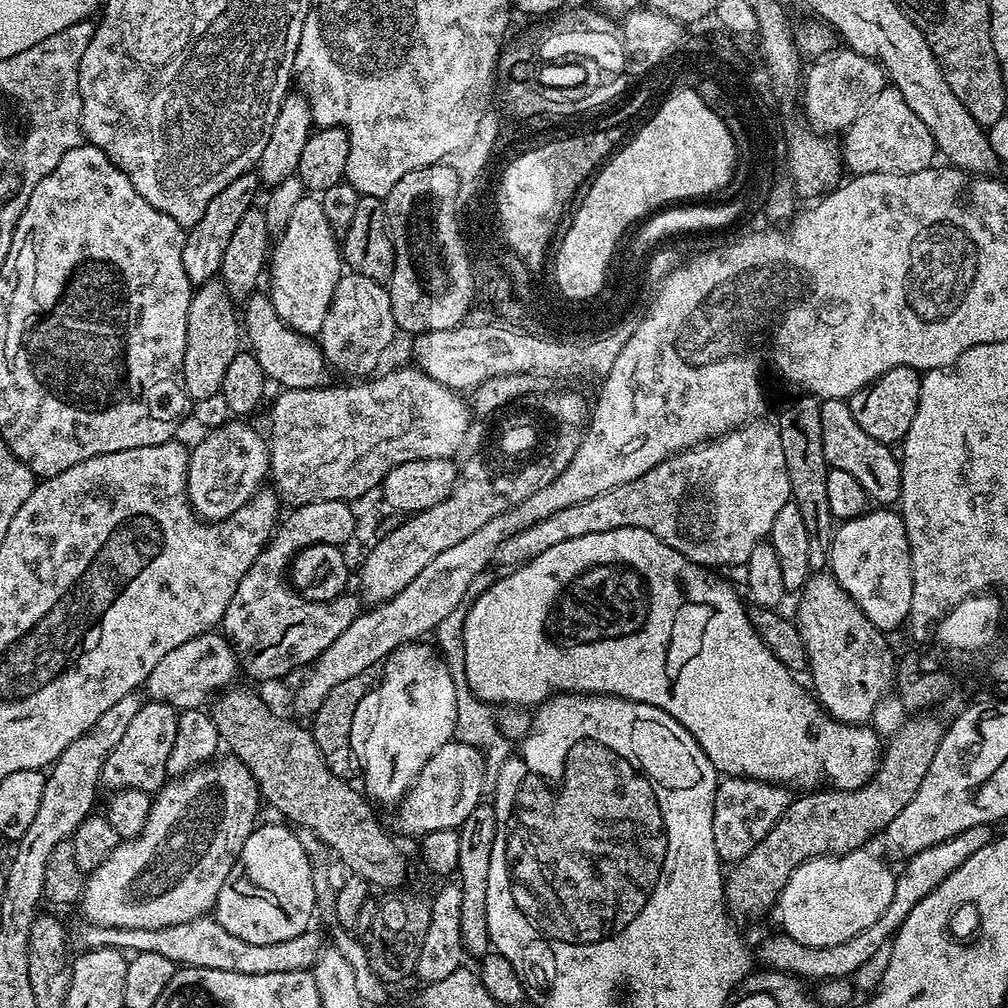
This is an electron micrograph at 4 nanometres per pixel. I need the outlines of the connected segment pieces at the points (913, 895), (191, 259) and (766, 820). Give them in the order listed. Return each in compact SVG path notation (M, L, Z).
M987 824L971 827L962 834L956 835L954 839L939 843L938 846L927 848L912 856L903 865L904 870L897 875L894 896L890 900L890 905L882 912L882 917L878 918L873 926L867 927L854 938L839 943L837 946L810 947L790 938L783 932L777 932L777 934L766 937L758 948L758 958L764 963L761 965L792 976L798 974L808 978L822 978L821 980L841 979L853 975L866 961L881 953L902 922L909 917L911 910L914 910L914 906L920 904L922 898L932 893L972 854L993 841L992 831L994 831L993 827Z
M255 175L240 176L226 190L222 190L206 206L206 214L198 218L198 222L192 228L187 229L182 246L182 270L186 274L189 285L199 286L209 283L219 273L222 254L230 243L230 237L234 234L234 226L249 212L252 187L257 187L258 180Z
M724 778L716 785L714 798L714 850L721 861L737 862L748 854L769 834L778 823L790 796L783 787L765 784L747 778Z

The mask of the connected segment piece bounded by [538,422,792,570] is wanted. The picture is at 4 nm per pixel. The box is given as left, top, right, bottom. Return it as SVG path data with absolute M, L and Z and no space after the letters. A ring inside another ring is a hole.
M760 423L746 424L727 436L663 460L646 474L634 478L634 482L618 486L620 492L606 490L606 494L598 494L600 500L596 499L596 504L588 502L588 508L575 504L550 514L550 518L540 521L544 529L538 532L539 547L549 548L570 538L582 538L582 534L644 524L642 530L650 530L650 534L666 542L666 546L670 546L676 555L685 556L695 564L703 564L709 570L719 569L719 564L746 564L755 544L771 533L774 518L778 518L778 510L782 510L782 506L792 500L790 478L786 474L786 458L782 455L780 429Z

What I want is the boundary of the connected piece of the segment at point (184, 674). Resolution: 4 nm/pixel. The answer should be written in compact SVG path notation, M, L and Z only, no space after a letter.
M213 630L178 646L178 650L170 650L170 654L150 670L142 688L148 691L149 701L183 710L201 707L205 703L203 695L206 692L231 685L236 680L235 676L238 676L238 665L232 647L219 631Z

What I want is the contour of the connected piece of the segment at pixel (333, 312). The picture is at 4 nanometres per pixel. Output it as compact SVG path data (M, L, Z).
M356 272L341 275L318 333L318 343L329 361L342 368L361 368L368 372L391 346L395 336L398 336L398 329L390 310L387 287Z

